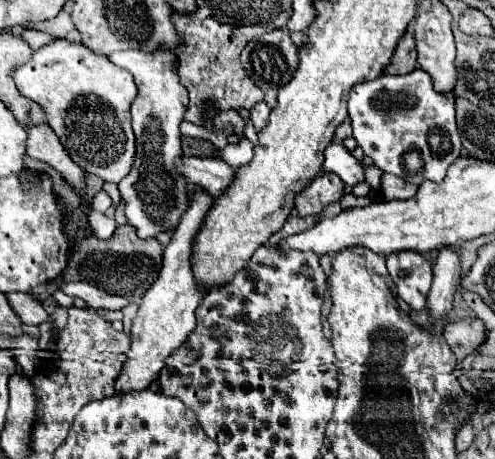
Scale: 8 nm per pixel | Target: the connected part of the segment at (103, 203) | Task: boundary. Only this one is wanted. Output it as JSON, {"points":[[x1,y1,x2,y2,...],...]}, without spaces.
{"points":[[104,190,97,193,92,200,92,208,104,213,112,205,111,198]]}

